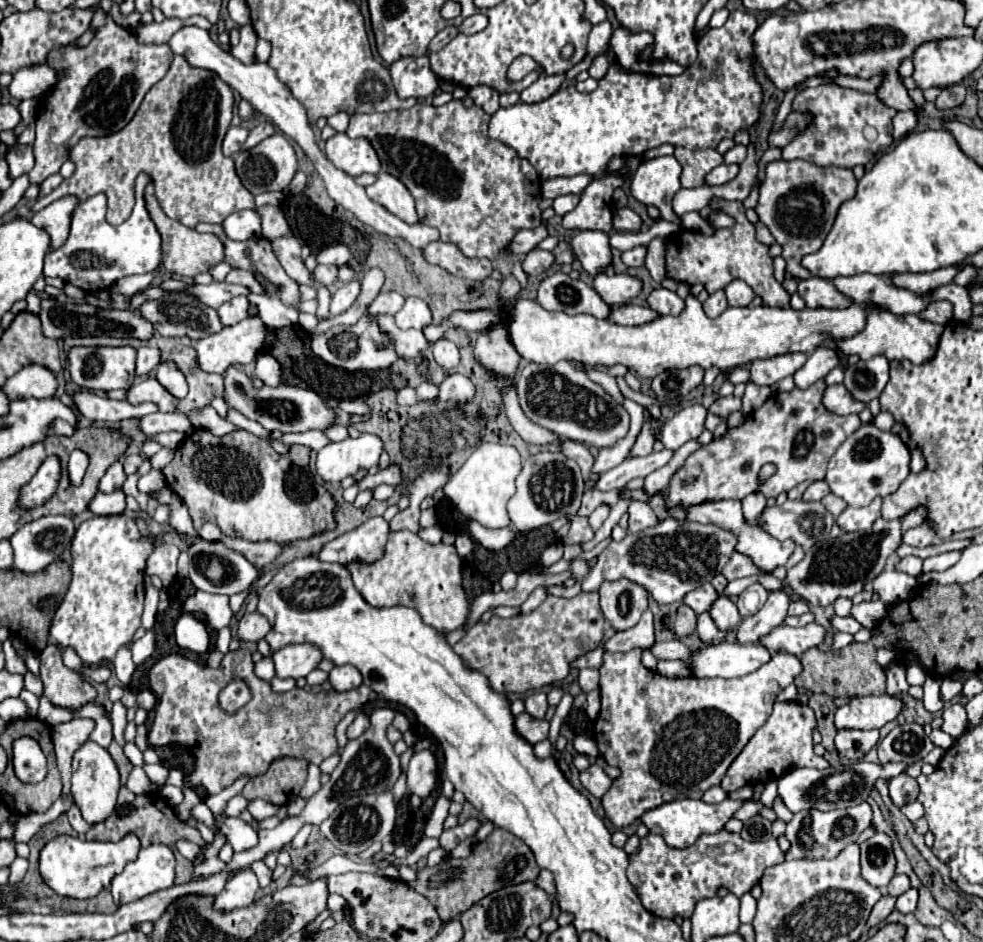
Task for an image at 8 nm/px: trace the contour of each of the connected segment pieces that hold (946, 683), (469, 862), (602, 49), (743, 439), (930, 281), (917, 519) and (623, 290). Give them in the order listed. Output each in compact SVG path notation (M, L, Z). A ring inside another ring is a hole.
M944 678L942 680L942 698L946 700L946 702L950 702L952 698L956 698L960 692L962 692L962 682L960 680L952 680L952 678Z
M494 828L486 840L474 844L468 858L456 862L452 856L448 856L444 862L440 862L434 868L426 866L426 868L418 870L416 880L406 882L406 884L410 888L414 888L418 894L426 896L436 906L436 912L438 912L442 922L450 922L450 920L458 918L462 912L466 912L472 904L476 904L478 900L488 896L490 892L496 892L496 890L506 888L506 886L522 884L522 882L534 882L538 878L538 874L540 874L540 868L534 860L534 854L530 852L530 848L522 840L518 840L514 834L510 834L502 828ZM454 866L462 868L462 876L458 878L458 882L448 882L442 888L428 888L428 878L432 874L444 872L444 870L454 868Z
M604 20L604 22L600 22L600 24L596 24L596 26L592 28L590 38L588 38L586 56L584 56L584 60L582 60L580 64L576 64L576 66L566 74L568 78L576 78L578 72L588 70L590 64L594 62L594 58L598 58L598 56L602 56L602 54L608 54L608 56L610 56L610 64L622 68L622 72L634 72L634 70L628 70L628 68L624 68L624 66L620 66L620 64L616 62L616 58L614 58L614 54L612 54L612 46L610 46L612 30L614 30L614 28L612 28L612 24L610 24L608 20Z
M818 380L806 390L794 388L790 392L772 394L758 410L750 412L740 426L728 428L726 434L692 452L672 474L666 488L664 506L668 516L686 520L686 508L694 504L732 498L742 500L756 490L762 490L766 498L776 498L780 492L788 492L804 480L822 480L830 456L862 426L858 414L836 416L824 410L824 388L824 380ZM764 462L776 462L778 470L764 482L764 486L760 486L756 476Z
M948 266L948 268L934 270L934 272L924 272L924 274L894 274L892 284L896 288L906 288L906 290L912 290L922 296L922 294L934 290L936 286L950 284L954 280L956 272L958 270L954 266Z
M916 508L916 510L908 512L908 514L904 516L904 520L902 520L902 532L920 526L920 524L924 522L924 518L926 518L926 508Z
M598 274L592 280L592 288L608 306L622 306L640 292L642 282L628 274Z

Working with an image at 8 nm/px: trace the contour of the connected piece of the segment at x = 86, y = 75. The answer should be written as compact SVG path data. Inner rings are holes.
M96 6L96 14L92 18L92 28L96 28L94 40L86 48L74 48L74 44L66 48L56 48L48 56L48 64L60 72L64 72L64 78L46 92L46 96L40 98L38 104L38 120L36 120L36 142L34 142L34 158L36 164L32 168L30 184L42 184L48 176L56 174L60 166L68 160L70 148L82 138L82 136L110 136L114 132L120 132L136 114L140 108L146 92L166 76L174 54L170 52L168 44L138 44L136 36L130 30L120 28L110 16L102 12L100 6Z

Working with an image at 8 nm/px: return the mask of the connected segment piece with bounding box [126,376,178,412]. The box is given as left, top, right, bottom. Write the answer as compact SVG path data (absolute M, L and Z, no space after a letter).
M150 376L138 384L132 384L126 390L126 400L130 404L154 402L160 408L160 412L176 412L176 406L178 406L178 400L174 396L170 396L170 392L166 392L154 376Z

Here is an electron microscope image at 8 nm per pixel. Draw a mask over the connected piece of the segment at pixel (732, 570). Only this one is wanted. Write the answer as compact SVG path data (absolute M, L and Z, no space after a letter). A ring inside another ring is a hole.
M734 552L728 560L728 564L722 568L722 574L730 582L730 580L736 580L736 578L744 578L744 576L758 576L760 570L752 564L750 558Z

